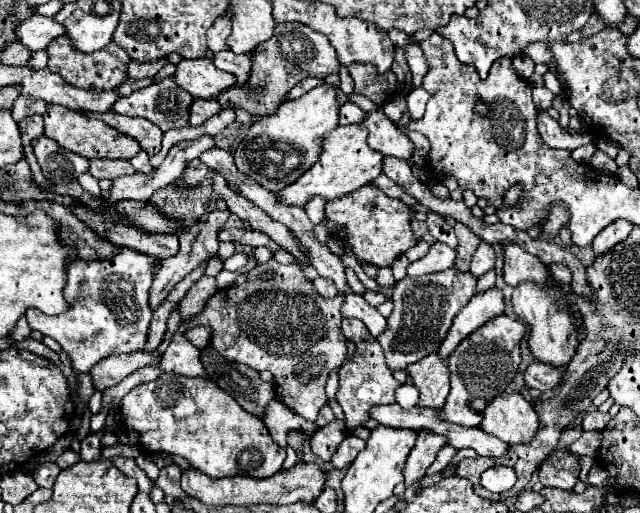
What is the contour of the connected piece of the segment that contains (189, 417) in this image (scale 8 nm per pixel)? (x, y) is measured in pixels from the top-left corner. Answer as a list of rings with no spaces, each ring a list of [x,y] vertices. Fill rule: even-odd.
[[[161,373],[157,381],[149,381],[133,387],[121,401],[121,421],[125,429],[139,433],[141,447],[149,453],[169,453],[185,457],[193,469],[213,477],[233,477],[233,475],[249,475],[257,479],[265,479],[275,475],[283,461],[285,449],[281,449],[269,435],[263,421],[247,411],[223,389],[219,389],[213,381],[203,377],[179,377]]]

